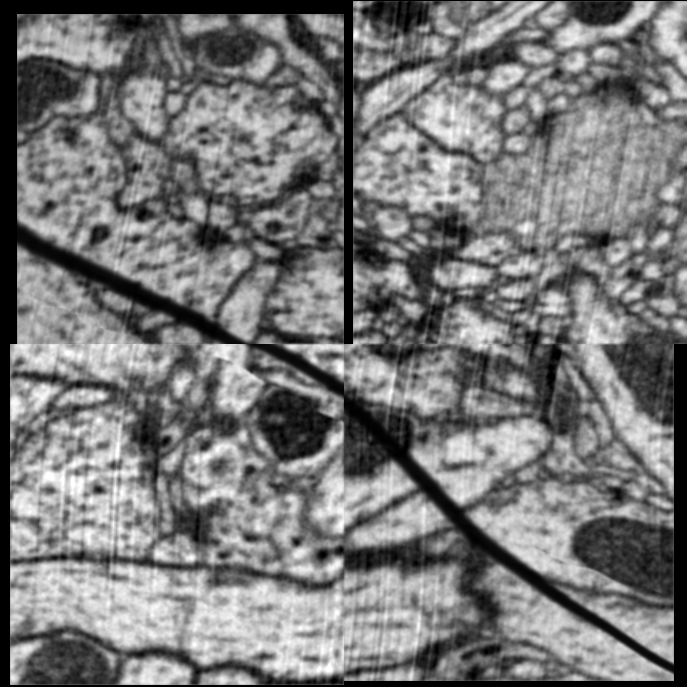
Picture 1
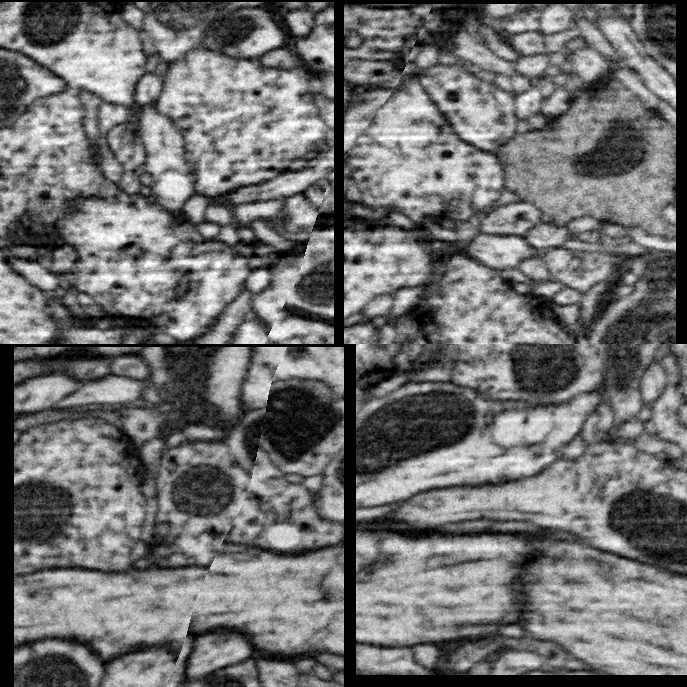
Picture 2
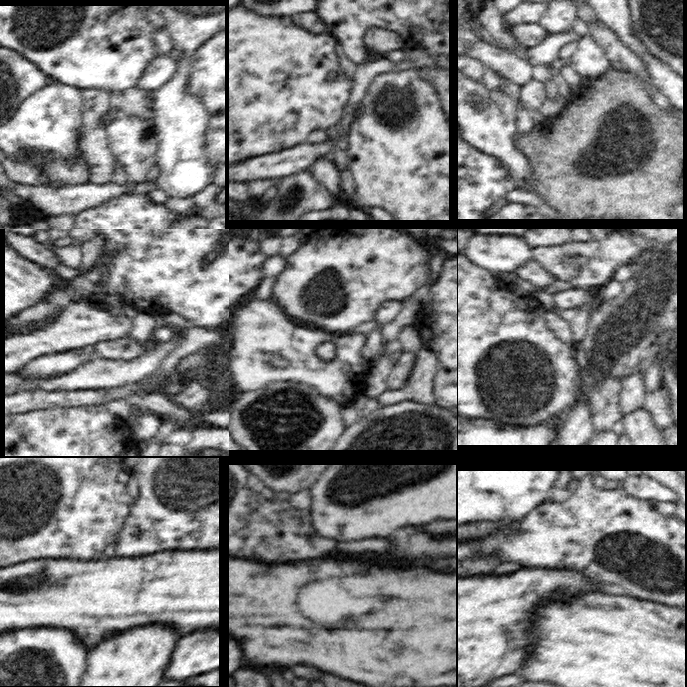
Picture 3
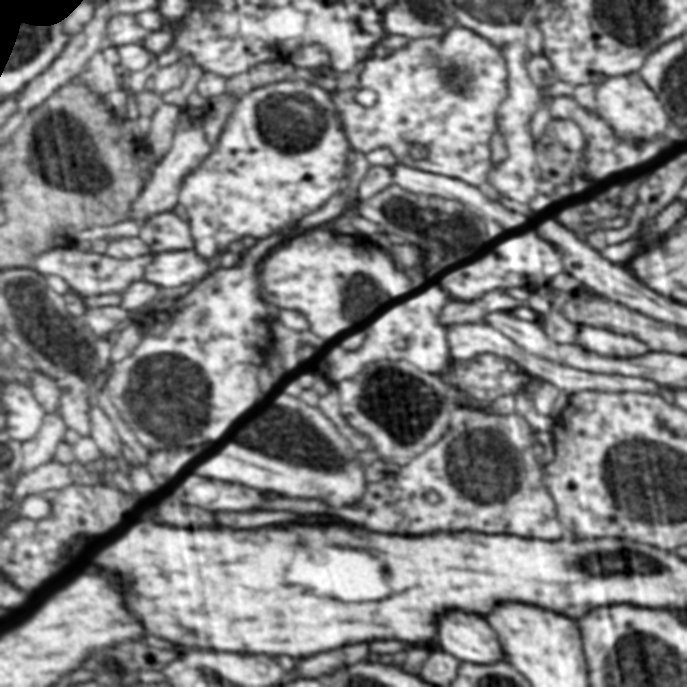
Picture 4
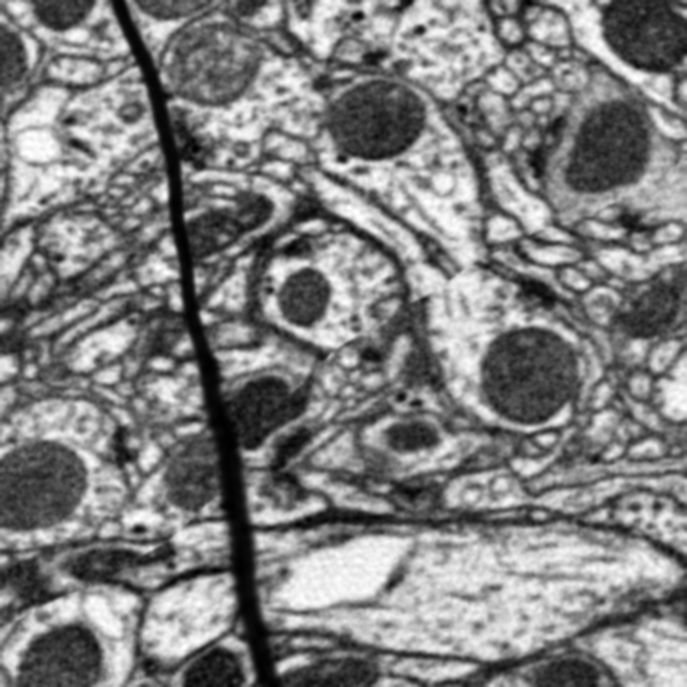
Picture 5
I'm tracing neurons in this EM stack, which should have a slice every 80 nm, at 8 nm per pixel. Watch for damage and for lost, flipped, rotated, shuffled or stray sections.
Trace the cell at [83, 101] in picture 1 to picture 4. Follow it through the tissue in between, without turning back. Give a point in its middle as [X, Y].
[684, 75]

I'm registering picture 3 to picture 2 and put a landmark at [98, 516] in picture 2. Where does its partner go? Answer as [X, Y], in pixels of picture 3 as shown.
[80, 508]

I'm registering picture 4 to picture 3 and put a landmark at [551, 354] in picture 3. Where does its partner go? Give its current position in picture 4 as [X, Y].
[132, 371]

